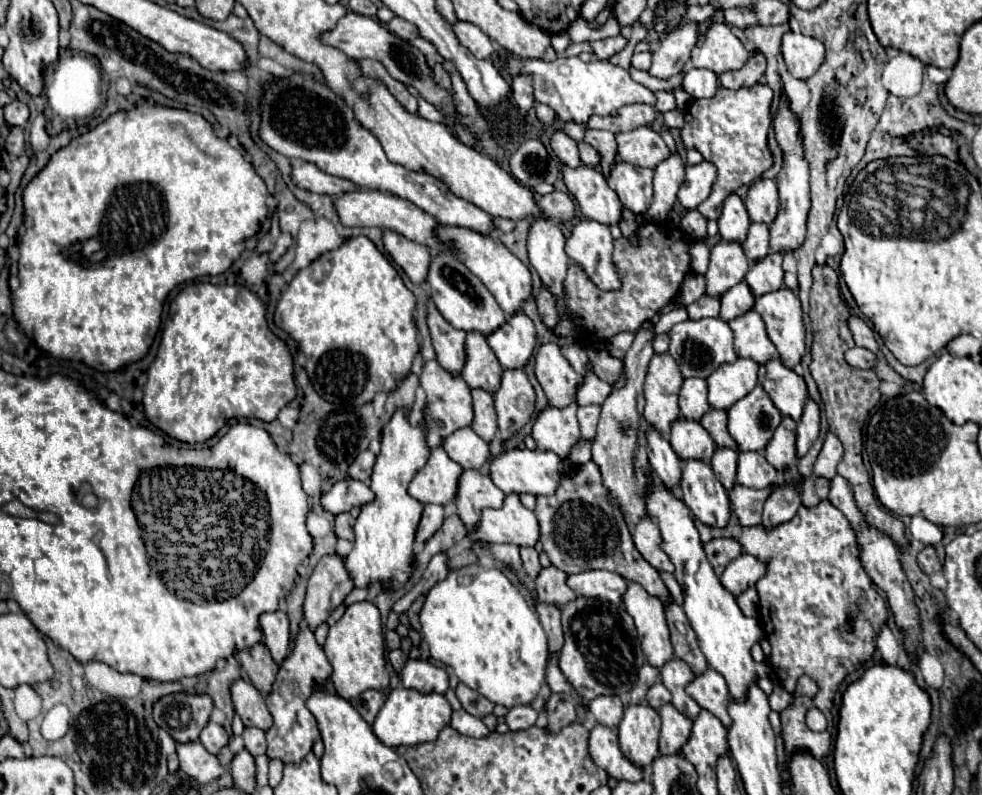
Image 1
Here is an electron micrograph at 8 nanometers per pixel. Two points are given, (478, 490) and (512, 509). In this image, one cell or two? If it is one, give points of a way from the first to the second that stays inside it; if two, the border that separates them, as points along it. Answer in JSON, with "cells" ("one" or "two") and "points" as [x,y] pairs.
{"cells":"two","points":[[466,531],[475,530],[477,524],[479,524],[480,513],[483,512],[485,508],[500,508],[503,505],[505,494]]}

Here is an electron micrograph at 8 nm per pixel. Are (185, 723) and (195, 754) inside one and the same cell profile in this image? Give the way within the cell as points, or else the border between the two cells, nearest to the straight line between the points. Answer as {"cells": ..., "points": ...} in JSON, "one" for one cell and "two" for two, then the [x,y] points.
{"cells":"two","points":[[177,744],[193,743],[194,741],[199,740]]}

